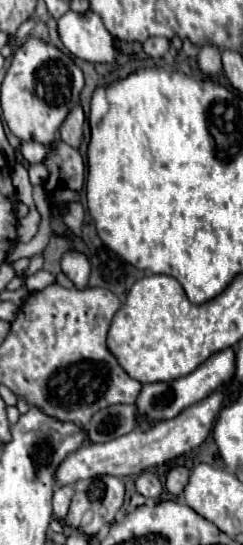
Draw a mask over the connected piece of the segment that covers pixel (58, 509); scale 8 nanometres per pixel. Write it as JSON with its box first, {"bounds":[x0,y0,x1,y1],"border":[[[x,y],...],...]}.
{"bounds":[53,485,73,521],"border":[[[63,485],[53,493],[53,513],[59,521],[63,521],[63,517],[69,511],[69,503],[73,497],[73,487],[71,485]]]}

